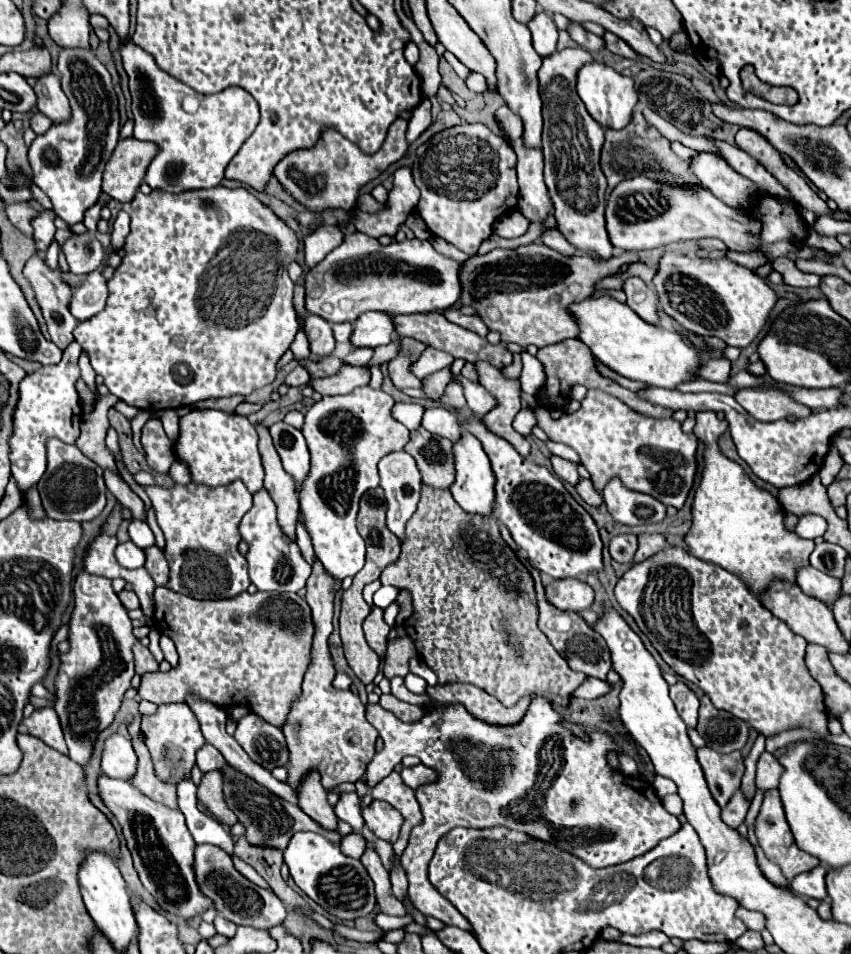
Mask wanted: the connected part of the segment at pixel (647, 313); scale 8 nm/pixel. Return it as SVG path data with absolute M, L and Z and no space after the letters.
M628 277L622 285L624 293L628 295L628 307L634 309L644 321L658 325L658 295L652 291L640 277Z

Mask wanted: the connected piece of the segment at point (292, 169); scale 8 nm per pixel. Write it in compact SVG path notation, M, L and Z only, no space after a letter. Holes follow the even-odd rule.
M396 119L392 123L390 131L388 131L388 137L386 137L384 145L374 155L364 155L360 151L360 147L356 147L352 141L348 141L340 133L336 133L336 137L328 137L328 141L326 139L320 139L314 149L294 151L288 157L284 157L276 165L274 175L282 183L284 191L292 199L298 201L300 205L304 205L306 209L310 209L312 213L324 213L328 209L352 211L352 207L356 207L358 191L368 181L376 179L382 171L386 171L392 163L400 161L404 157L404 153L408 151L406 129L408 129L408 121ZM338 157L344 157L346 159L346 167L344 169L340 169L336 165L336 159Z

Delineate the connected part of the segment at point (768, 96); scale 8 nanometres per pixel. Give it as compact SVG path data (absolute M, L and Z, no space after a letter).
M754 75L754 93L758 97L764 97L770 103L778 103L778 105L794 105L798 101L798 93L790 87L774 87L768 83L762 83L756 75Z

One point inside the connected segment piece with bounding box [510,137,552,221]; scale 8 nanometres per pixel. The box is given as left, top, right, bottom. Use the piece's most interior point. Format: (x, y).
(533, 199)

